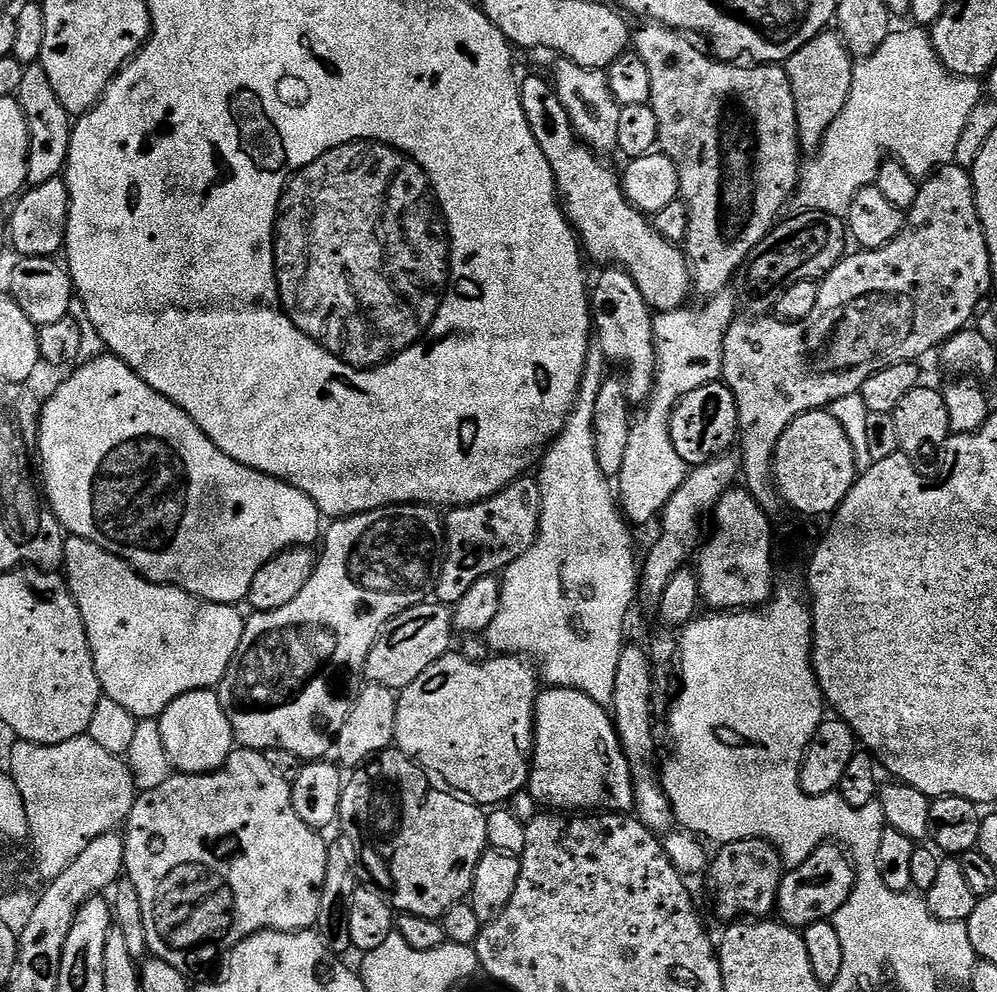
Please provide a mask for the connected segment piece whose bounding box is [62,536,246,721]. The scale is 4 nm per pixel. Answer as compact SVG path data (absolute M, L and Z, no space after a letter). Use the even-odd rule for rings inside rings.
M68 536L64 541L62 568L62 575L86 626L100 691L124 707L137 721L156 720L166 706L182 698L182 694L215 689L223 680L234 654L238 654L244 633L246 616L239 612L239 607L200 600L169 584L152 584L129 568L124 560L77 536Z

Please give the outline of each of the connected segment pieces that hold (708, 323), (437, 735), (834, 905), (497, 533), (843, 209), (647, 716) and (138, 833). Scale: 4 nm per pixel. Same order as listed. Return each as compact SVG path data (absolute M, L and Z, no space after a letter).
M735 287L724 288L709 297L704 305L691 308L659 312L652 319L655 386L645 403L644 414L632 423L625 461L616 477L621 511L633 525L653 523L689 474L689 465L674 449L673 436L670 434L673 412L677 402L686 394L704 385L717 383L723 375L722 350L726 330L739 311Z
M449 654L438 658L438 662L434 662L434 666L430 666L430 670L422 670L422 674L418 674L418 678L414 678L414 682L410 682L410 686L406 686L399 693L396 701L395 747L399 751L405 752L414 763L419 764L425 773L431 774L433 777L441 776L445 780L443 783L453 793L471 800L473 804L500 806L511 800L514 793L525 791L528 773L532 770L532 750L536 747L536 698L538 695L536 680L538 681L538 672L531 663L523 664L520 660L523 659L516 654L496 654L481 664L470 662L459 654Z
M835 842L819 844L814 854L806 858L806 862L785 871L780 880L774 912L781 924L803 930L814 922L832 920L855 888L856 868L846 855L845 849Z
M535 479L515 480L509 488L465 508L453 508L446 516L446 555L436 574L435 599L455 606L483 576L503 573L535 542L540 532L542 494Z
M908 26L905 32L889 31L886 42L882 42L874 54L863 57L853 67L850 98L846 106L842 106L842 114L838 114L830 130L826 130L820 148L809 159L812 161L803 165L800 182L796 185L794 204L800 210L847 217L850 202L854 202L854 194L877 183L886 154L895 154L911 176L924 178L935 173L936 169L955 161L958 138L962 138L962 130L966 130L966 118L970 118L974 106L981 102L981 81L955 76L948 71L936 57L931 35L925 29Z
M625 646L618 658L618 674L614 674L614 694L610 705L610 715L616 725L620 747L632 771L634 792L634 815L644 828L657 834L673 831L676 819L668 801L668 795L657 779L657 769L652 769L652 755L656 752L656 740L652 737L653 699L651 694L651 662L643 647Z
M237 747L228 756L225 764L217 770L217 772L207 772L206 774L198 774L197 776L185 776L183 774L173 774L169 780L162 782L162 786L154 786L154 790L142 792L137 795L134 806L130 810L126 821L126 827L123 829L124 837L124 872L126 879L134 882L134 890L138 890L138 902L142 902L142 922L146 930L146 942L148 943L148 952L157 960L164 960L170 966L174 966L179 972L187 973L188 968L204 968L207 964L212 964L216 959L223 957L232 951L234 946L238 946L246 938L250 938L256 932L302 932L311 929L315 925L318 918L318 902L322 894L322 882L326 882L326 862L328 861L329 841L323 840L321 833L315 828L306 826L306 822L302 822L302 818L298 818L298 813L294 810L294 802L292 801L292 785L289 777L284 777L274 765L268 761L269 757L263 752L257 752L254 748Z

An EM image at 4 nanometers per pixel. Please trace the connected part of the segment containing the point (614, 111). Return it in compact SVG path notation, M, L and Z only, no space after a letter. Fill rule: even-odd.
M566 59L559 61L554 79L554 91L568 112L572 129L591 151L597 154L617 151L618 114L621 107L610 90L607 71L598 68L583 68Z

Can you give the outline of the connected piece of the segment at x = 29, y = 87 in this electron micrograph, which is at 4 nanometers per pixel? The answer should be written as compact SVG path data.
M38 62L25 67L15 99L20 101L28 123L28 184L57 179L68 162L74 120L58 102L58 94L54 94L54 86L50 86L50 78L46 78L46 70Z

